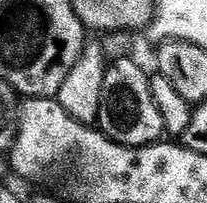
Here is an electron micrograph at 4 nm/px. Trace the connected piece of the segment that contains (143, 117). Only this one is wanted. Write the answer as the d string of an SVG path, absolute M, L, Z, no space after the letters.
M115 61L104 75L104 91L100 95L100 115L97 128L117 145L131 145L139 149L141 145L152 145L163 140L166 128L152 99L150 77L134 61Z

